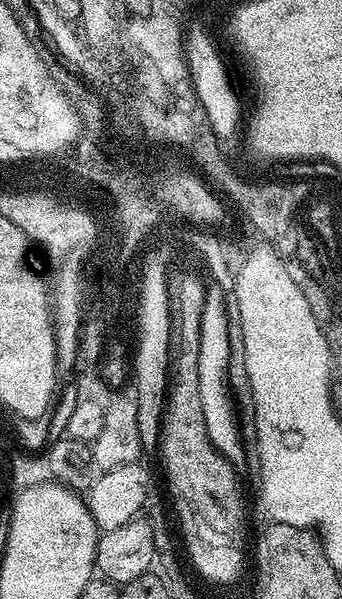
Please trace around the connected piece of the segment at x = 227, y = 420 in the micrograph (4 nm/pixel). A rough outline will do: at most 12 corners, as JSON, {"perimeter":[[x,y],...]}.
{"perimeter":[[207,290],[200,325],[199,394],[209,440],[246,467],[228,384],[225,292]]}

